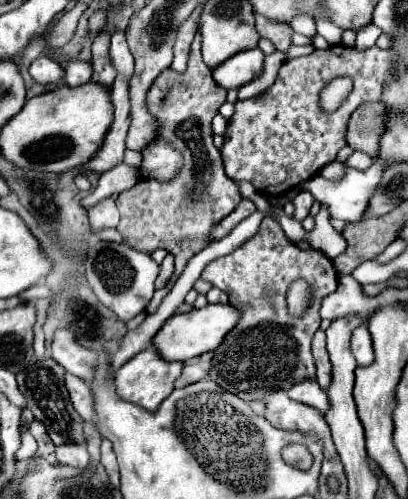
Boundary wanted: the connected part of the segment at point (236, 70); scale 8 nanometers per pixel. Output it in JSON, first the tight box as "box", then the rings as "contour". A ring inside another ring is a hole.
{"box":[213,48,265,90],"contour":[[[259,48],[243,50],[213,70],[213,78],[225,90],[241,88],[263,72],[265,54]]]}

